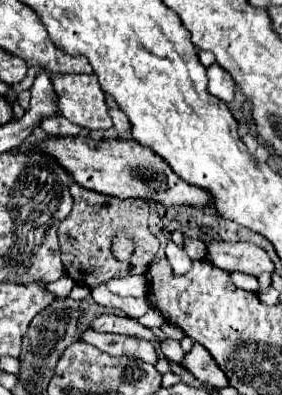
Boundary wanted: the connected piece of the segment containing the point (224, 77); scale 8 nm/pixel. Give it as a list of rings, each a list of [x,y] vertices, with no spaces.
[[[211,65],[207,69],[207,77],[209,77],[207,91],[213,97],[221,99],[223,103],[231,103],[233,97],[235,97],[235,81],[231,79],[231,75],[227,71],[221,71],[221,67]]]

